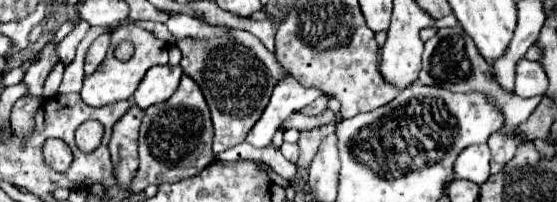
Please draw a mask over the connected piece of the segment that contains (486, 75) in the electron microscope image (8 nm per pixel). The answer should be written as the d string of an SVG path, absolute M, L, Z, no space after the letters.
M441 28L431 40L425 42L425 52L423 52L423 70L419 74L419 82L425 86L439 86L439 88L447 88L453 92L481 92L487 98L491 98L495 102L495 106L499 108L499 112L505 118L505 124L501 126L501 130L493 132L489 136L489 148L491 148L491 174L499 172L509 160L511 160L511 152L525 140L523 134L519 134L519 126L527 120L527 116L531 116L531 112L537 108L537 104L541 102L541 96L535 98L521 98L513 92L507 92L501 88L499 82L495 82L497 78L493 76L493 70L487 62L483 62L483 58L479 58L475 44L471 42L471 36L461 28Z

